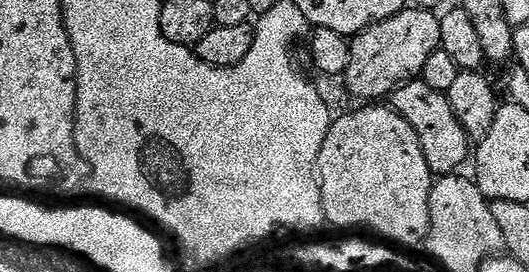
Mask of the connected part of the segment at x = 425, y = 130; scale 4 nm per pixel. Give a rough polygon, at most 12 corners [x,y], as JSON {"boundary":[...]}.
{"boundary":[[406,82],[389,105],[417,132],[432,175],[473,150],[446,94]]}

